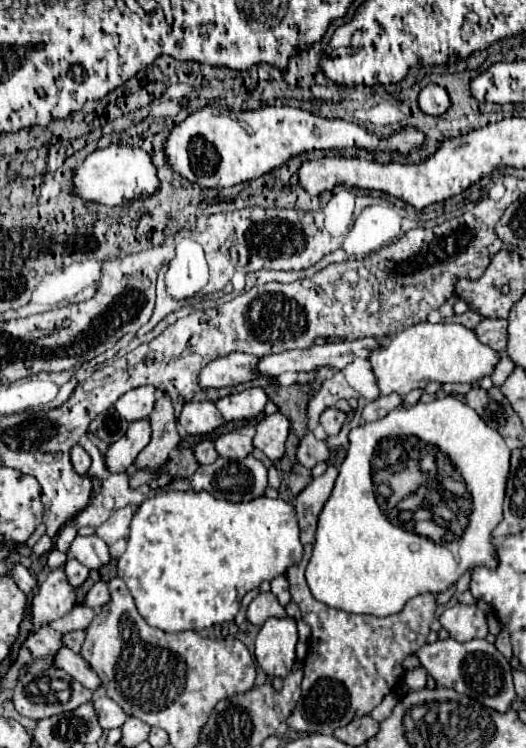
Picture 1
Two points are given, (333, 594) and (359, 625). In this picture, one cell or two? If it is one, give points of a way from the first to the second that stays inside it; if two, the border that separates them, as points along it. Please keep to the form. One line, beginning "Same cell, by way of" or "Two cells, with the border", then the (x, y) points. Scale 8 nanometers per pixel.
Two cells, with the border (308, 564), (305, 572), (307, 586), (309, 586), (311, 594), (319, 602), (324, 602), (328, 607), (338, 608), (351, 614), (378, 617), (397, 614)

